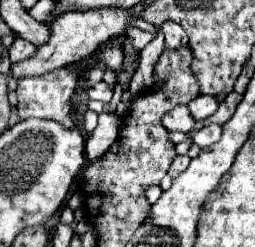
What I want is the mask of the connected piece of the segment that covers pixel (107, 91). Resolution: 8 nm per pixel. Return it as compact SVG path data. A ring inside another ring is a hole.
M96 83L96 87L92 87L90 91L88 91L88 97L90 99L98 99L98 101L104 101L104 103L110 103L110 99L112 99L112 95L114 95L114 87L112 85L106 85L106 83Z

